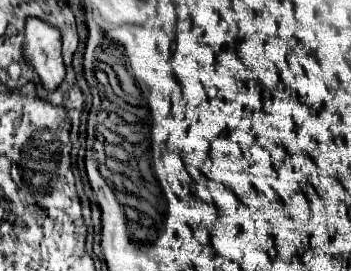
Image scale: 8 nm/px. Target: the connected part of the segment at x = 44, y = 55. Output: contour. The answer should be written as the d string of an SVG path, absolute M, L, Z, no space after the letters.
M32 17L26 21L24 35L26 35L24 57L38 71L44 83L44 89L54 91L64 81L64 75L66 75L60 31L48 21Z

